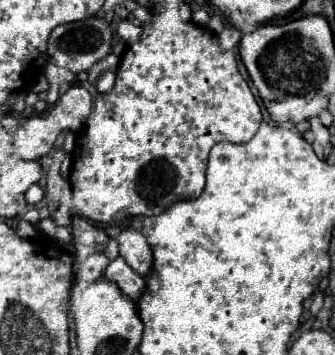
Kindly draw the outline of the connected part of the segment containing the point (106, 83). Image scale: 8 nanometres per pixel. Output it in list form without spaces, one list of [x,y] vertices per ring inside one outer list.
[[[105,71],[97,81],[99,93],[107,93],[113,87],[113,83],[115,83],[115,71]]]

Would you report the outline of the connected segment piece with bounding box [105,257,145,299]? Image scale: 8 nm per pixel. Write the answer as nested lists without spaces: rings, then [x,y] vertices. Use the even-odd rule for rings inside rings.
[[[117,257],[107,265],[105,279],[111,279],[119,287],[119,291],[123,291],[123,295],[131,299],[139,299],[139,295],[145,289],[145,279],[139,273],[135,273],[123,257]]]

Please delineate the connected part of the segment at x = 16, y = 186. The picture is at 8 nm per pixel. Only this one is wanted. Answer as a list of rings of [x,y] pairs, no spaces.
[[[17,161],[15,167],[7,173],[5,187],[11,195],[19,195],[19,193],[25,193],[29,185],[39,183],[41,175],[43,175],[43,169],[39,161]]]

